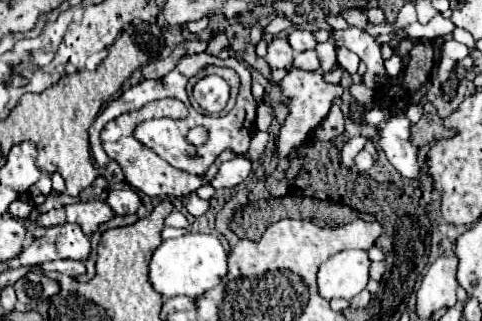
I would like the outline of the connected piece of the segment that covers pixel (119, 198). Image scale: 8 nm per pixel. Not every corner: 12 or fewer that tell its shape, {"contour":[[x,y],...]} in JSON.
{"contour":[[109,190],[105,200],[115,214],[135,214],[135,190]]}

